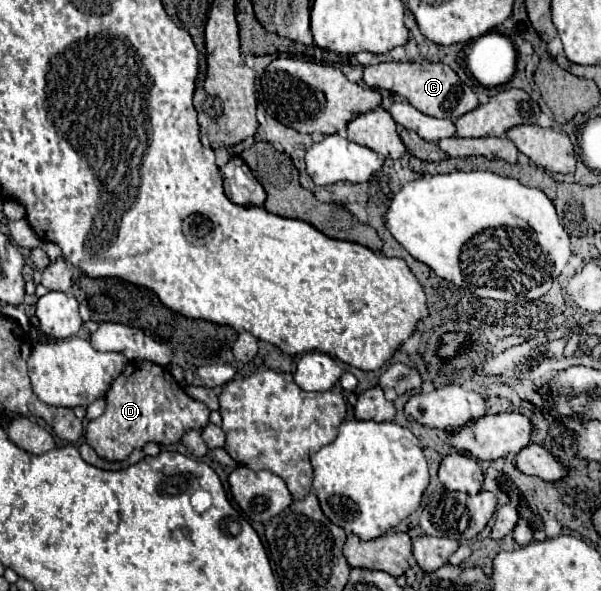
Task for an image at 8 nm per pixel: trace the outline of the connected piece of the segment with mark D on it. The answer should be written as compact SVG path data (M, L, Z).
M130 361L110 383L104 399L104 413L86 425L86 441L100 457L108 461L122 461L134 449L142 449L150 441L158 445L178 443L186 431L208 425L210 409L186 395L172 373L156 363Z

